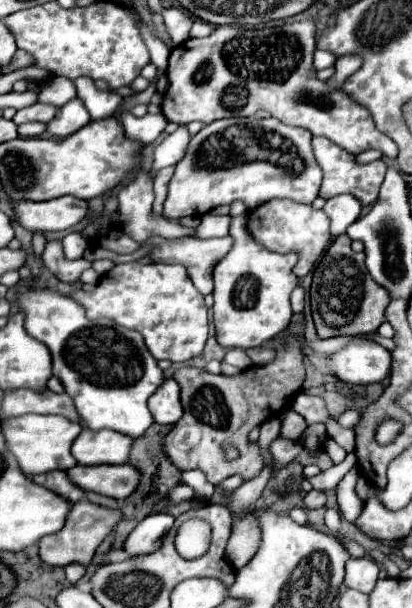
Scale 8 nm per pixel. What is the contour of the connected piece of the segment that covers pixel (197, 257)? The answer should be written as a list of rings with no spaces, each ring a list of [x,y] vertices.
[[[231,236],[211,240],[151,238],[149,242],[157,244],[157,248],[149,254],[153,262],[185,266],[191,282],[203,296],[213,292],[213,268],[221,258],[225,258],[225,254],[233,246]]]

